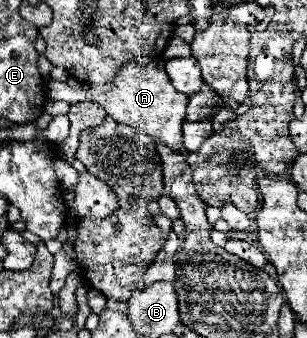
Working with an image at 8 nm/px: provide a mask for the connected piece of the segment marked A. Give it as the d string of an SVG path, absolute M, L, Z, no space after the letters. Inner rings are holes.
M125 62L111 84L107 86L95 86L95 84L83 84L83 88L79 90L72 89L65 82L51 80L47 84L48 97L51 100L63 100L69 104L75 104L75 96L81 96L83 100L91 100L97 102L105 108L105 112L123 124L135 126L139 128L143 134L153 136L159 142L165 142L167 146L171 146L173 150L181 150L183 148L183 140L181 140L181 124L185 120L185 108L189 98L185 94L179 94L167 72L165 72L165 62L151 62L147 66L139 66L137 62Z

